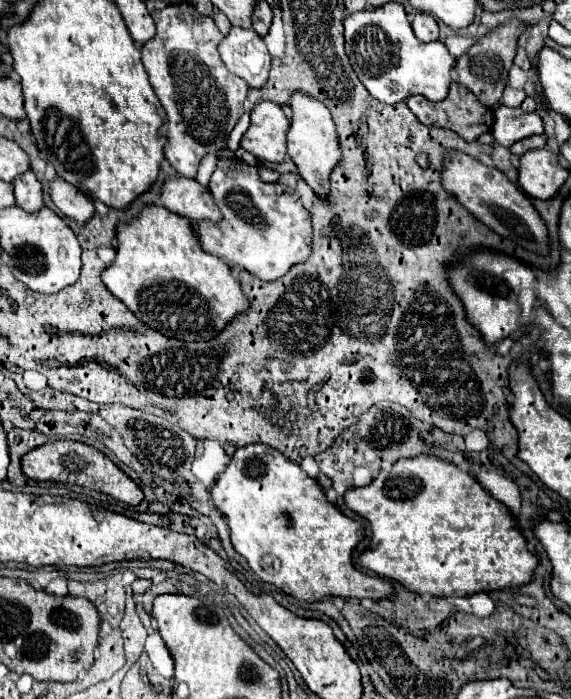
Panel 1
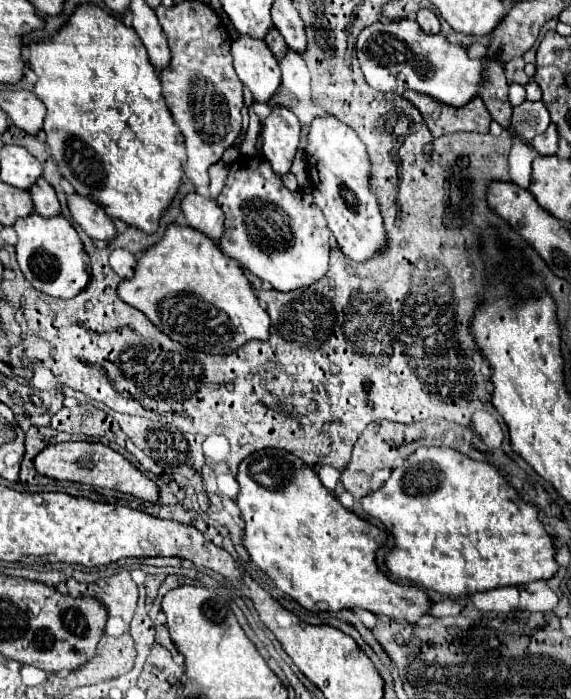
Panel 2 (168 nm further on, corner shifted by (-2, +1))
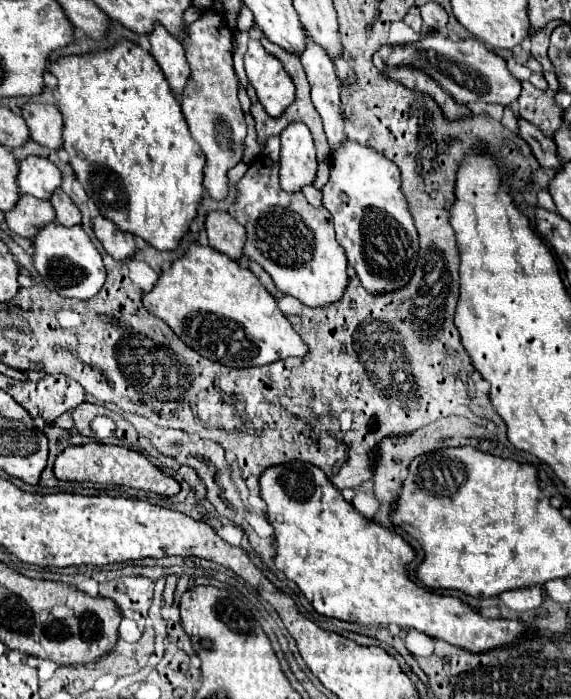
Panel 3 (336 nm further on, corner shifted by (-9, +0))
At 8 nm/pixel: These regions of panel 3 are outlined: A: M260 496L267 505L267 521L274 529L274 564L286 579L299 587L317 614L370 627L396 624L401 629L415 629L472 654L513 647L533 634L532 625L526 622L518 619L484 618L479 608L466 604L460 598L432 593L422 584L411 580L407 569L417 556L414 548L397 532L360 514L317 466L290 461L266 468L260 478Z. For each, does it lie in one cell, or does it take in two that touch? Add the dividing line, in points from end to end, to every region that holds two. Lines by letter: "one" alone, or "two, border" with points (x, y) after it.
A: one

